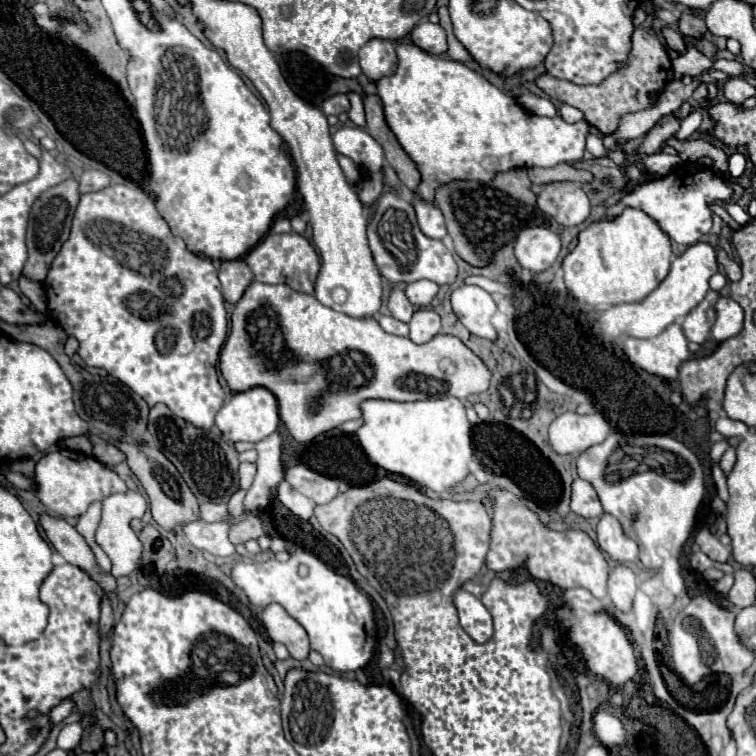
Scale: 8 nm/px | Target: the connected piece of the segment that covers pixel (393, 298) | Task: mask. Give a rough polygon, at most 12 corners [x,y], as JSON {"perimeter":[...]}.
{"perimeter":[[392,288],[388,310],[394,318],[410,322],[414,306],[404,288]]}

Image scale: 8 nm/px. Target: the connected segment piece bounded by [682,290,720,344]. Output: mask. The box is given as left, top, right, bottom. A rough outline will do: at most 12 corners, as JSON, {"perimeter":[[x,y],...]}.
{"perimeter":[[708,290],[686,316],[682,330],[702,344],[716,320],[720,292]]}

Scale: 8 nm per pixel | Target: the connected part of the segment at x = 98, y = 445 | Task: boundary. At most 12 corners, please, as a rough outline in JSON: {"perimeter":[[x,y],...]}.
{"perimeter":[[92,434],[92,456],[108,466],[116,466],[126,456],[116,444]]}

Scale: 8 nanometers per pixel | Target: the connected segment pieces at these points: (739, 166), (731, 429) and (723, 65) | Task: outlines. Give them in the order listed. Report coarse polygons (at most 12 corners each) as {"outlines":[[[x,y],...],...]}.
{"outlines":[[[730,154],[730,176],[738,178],[746,168],[746,154]],[[724,416],[716,422],[722,436],[742,436],[748,426]],[[714,60],[714,68],[720,72],[747,73],[738,60]]]}

